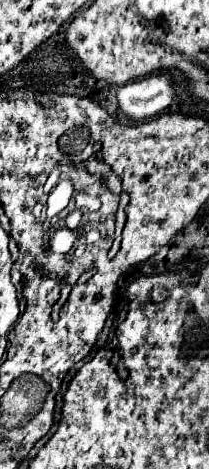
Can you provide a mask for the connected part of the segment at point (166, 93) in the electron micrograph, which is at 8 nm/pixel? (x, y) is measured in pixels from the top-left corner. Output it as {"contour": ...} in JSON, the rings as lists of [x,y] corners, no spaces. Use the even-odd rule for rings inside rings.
{"contour":[[[153,75],[117,89],[119,109],[131,121],[145,121],[167,109],[173,101],[169,75]]]}

